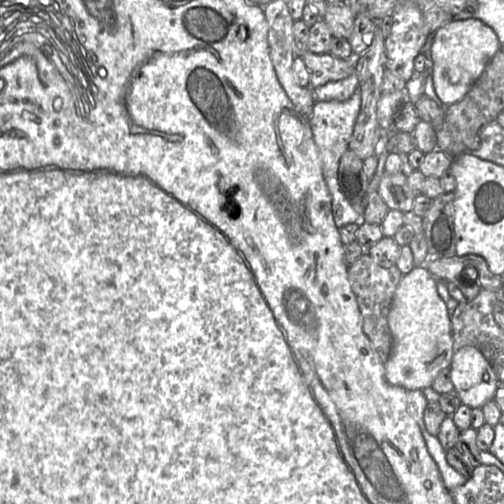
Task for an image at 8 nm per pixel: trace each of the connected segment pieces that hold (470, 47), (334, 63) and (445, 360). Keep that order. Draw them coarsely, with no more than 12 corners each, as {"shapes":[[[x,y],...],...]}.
{"shapes":[[[478,19],[433,33],[431,77],[445,106],[468,93],[501,47]],[[307,51],[311,89],[356,73],[356,59]],[[423,267],[389,312],[386,380],[430,387],[454,354],[450,315]]]}

